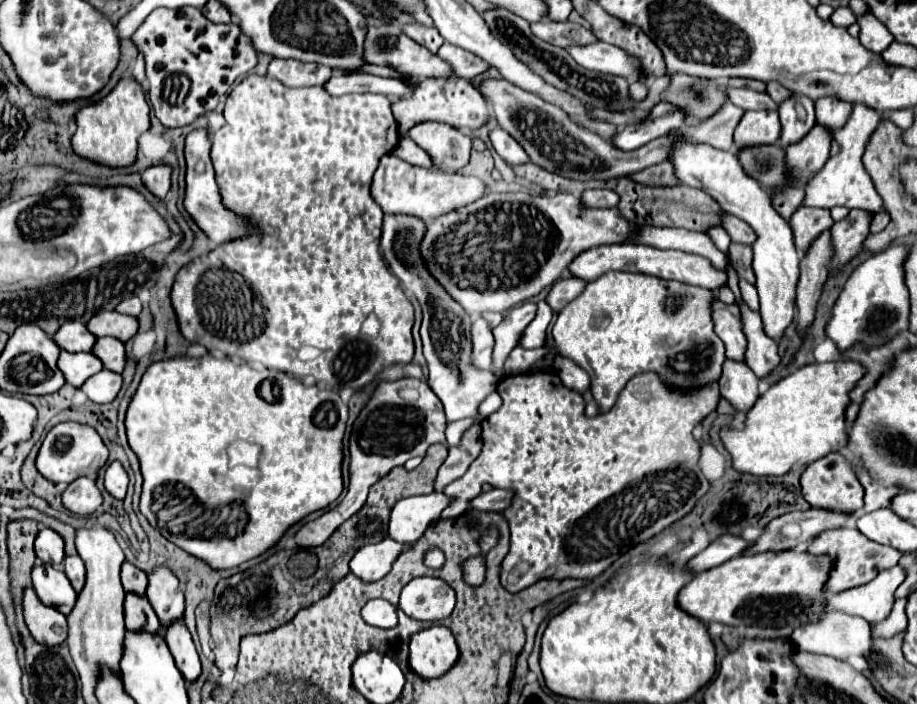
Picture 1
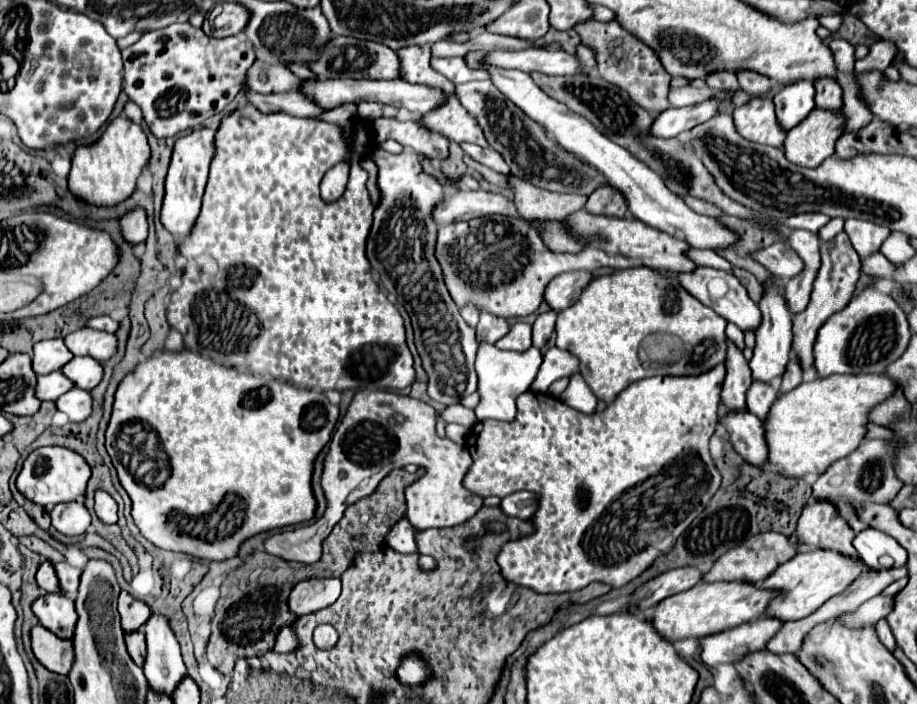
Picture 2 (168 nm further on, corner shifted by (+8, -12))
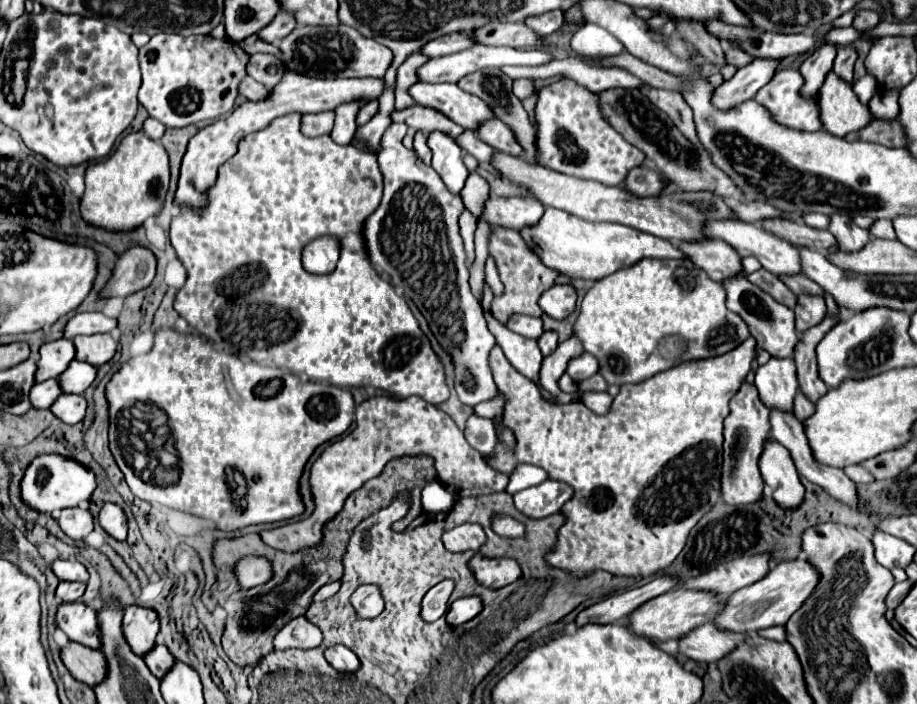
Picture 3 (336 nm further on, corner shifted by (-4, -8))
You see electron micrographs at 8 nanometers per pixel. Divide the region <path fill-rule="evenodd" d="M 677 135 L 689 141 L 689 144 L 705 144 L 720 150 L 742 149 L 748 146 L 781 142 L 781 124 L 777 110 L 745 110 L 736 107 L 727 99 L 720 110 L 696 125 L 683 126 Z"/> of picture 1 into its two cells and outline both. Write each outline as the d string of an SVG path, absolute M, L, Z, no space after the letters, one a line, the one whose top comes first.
M727 99L720 110L696 125L683 126L677 135L689 141L689 144L705 144L720 150L734 150L733 134L745 109L736 107Z
M745 110L733 134L734 149L781 142L777 110Z

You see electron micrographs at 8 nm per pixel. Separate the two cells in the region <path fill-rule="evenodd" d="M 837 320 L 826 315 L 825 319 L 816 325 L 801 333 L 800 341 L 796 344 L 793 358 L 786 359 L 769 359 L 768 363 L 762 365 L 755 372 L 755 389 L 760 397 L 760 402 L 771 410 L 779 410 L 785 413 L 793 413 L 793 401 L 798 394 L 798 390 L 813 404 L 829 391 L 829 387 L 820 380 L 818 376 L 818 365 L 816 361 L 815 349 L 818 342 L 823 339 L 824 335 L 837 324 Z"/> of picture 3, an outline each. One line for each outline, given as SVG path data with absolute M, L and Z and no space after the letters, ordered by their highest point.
M827 314L819 325L800 334L800 341L796 344L794 350L793 361L796 365L796 378L797 383L799 383L799 391L813 404L816 404L816 401L829 391L829 387L818 376L815 349L818 342L823 339L824 335L837 322L833 316Z
M793 358L769 360L755 372L755 389L760 402L769 411L793 413L793 401L799 390Z

